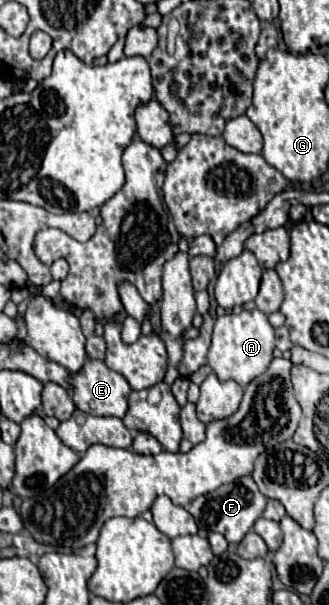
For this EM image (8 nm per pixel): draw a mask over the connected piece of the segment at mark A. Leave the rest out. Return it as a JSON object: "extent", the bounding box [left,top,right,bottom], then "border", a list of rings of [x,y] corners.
{"extent":[209,310,275,386],"border":[[[241,310],[239,314],[225,314],[215,320],[213,340],[209,346],[209,366],[221,380],[235,380],[241,386],[253,382],[273,360],[275,328],[269,324],[267,314],[261,310]]]}

